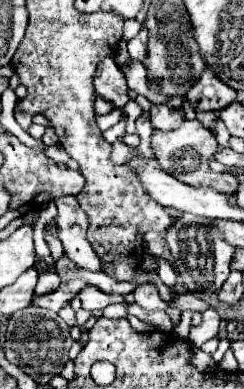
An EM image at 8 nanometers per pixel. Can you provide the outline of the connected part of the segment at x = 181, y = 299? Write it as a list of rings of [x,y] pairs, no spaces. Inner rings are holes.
[[[186,292],[186,294],[176,294],[176,296],[172,298],[172,302],[168,302],[168,304],[170,304],[170,308],[176,308],[176,310],[180,310],[180,312],[184,312],[184,310],[204,312],[204,310],[208,308],[204,300],[200,300],[198,296],[194,296],[194,294],[190,294],[190,292]]]

